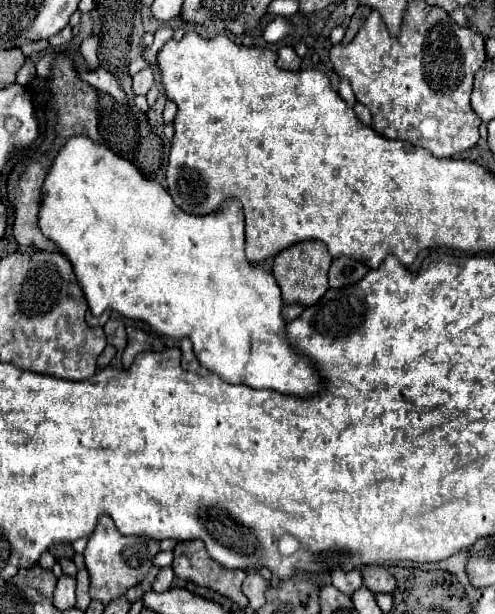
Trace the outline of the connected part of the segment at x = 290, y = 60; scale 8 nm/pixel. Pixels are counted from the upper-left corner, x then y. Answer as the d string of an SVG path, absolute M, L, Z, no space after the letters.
M280 48L278 50L278 66L282 68L282 70L298 70L300 68L300 58L298 58L298 54L292 50L292 48Z

